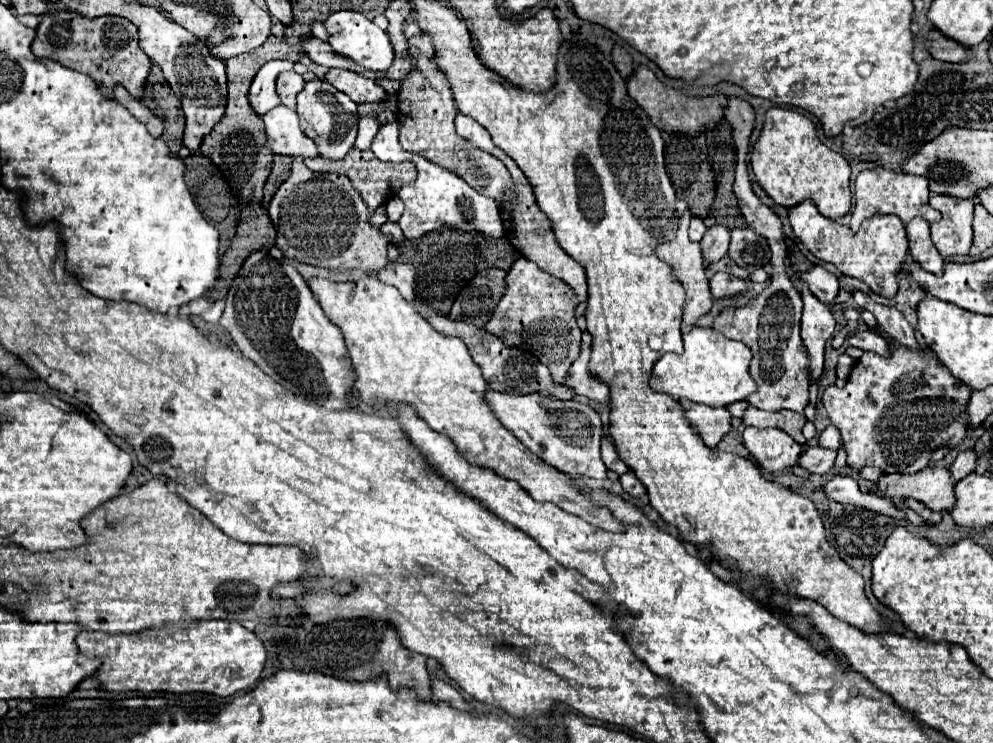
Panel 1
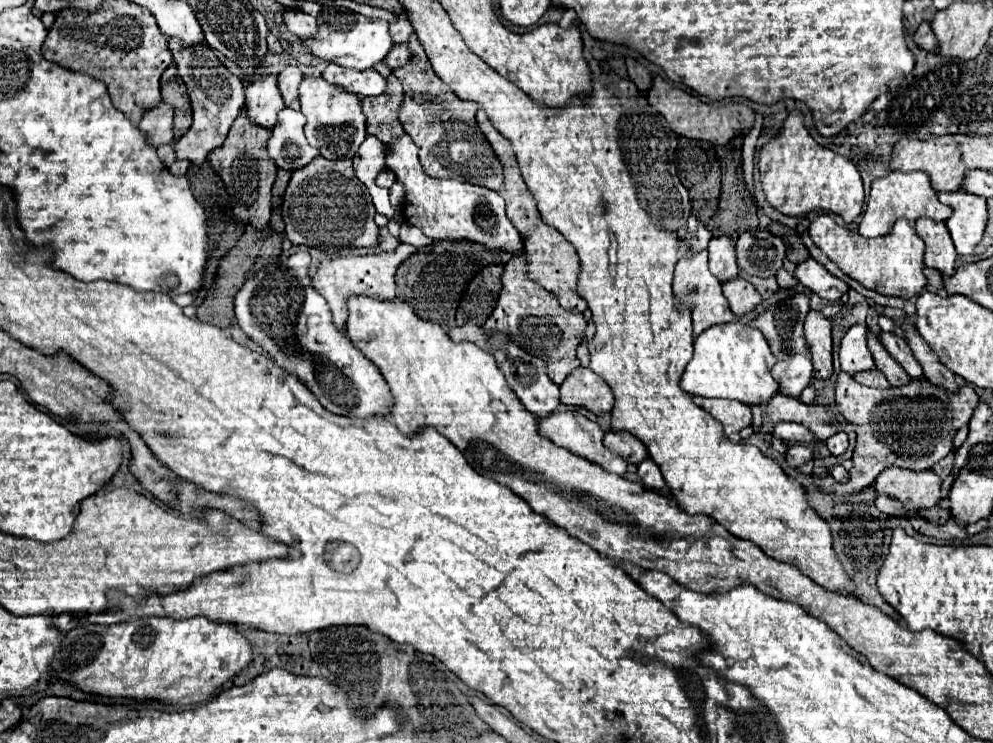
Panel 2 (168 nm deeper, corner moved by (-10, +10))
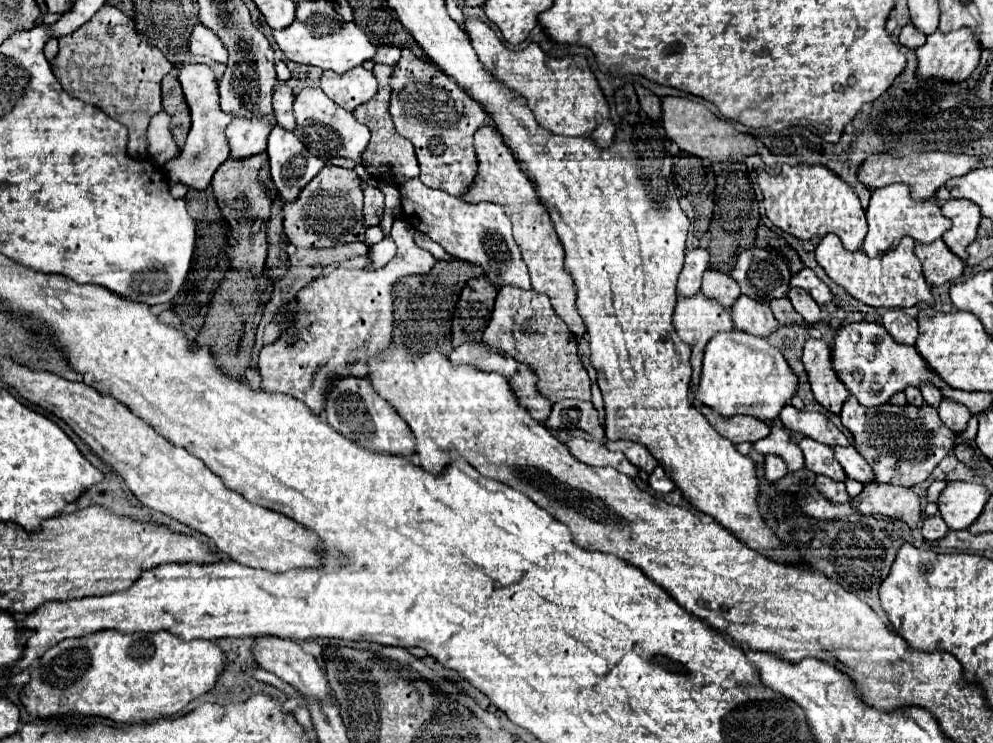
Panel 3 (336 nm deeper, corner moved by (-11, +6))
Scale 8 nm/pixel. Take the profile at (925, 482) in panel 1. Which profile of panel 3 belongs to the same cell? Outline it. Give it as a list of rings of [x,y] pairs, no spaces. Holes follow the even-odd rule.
[[[870,482],[854,498],[854,506],[860,514],[882,514],[888,518],[898,518],[910,528],[916,528],[922,518],[922,500],[914,488],[908,486]]]

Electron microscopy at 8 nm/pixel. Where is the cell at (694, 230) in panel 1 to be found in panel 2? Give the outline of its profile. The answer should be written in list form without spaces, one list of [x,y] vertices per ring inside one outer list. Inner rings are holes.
[[[699,224],[699,228],[689,238],[689,250],[705,250],[709,240],[711,240],[711,232],[703,224]]]

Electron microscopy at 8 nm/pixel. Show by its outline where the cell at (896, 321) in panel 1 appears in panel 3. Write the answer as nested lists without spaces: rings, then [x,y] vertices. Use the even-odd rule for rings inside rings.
[[[942,398],[942,404],[938,408],[938,414],[940,414],[942,422],[948,424],[948,426],[952,426],[952,430],[956,430],[956,432],[962,432],[966,428],[966,422],[972,416],[970,410],[964,404],[954,402],[950,398]]]

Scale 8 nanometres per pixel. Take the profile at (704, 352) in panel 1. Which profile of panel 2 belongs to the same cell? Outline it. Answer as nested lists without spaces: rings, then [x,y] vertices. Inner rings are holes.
[[[743,322],[717,324],[697,336],[693,358],[681,376],[681,388],[691,396],[729,398],[747,406],[759,406],[779,392],[779,384],[771,376],[773,366],[775,356],[759,330]]]

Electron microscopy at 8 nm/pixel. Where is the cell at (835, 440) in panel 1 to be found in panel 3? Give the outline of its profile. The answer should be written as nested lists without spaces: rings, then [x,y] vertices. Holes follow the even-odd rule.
[[[834,446],[834,458],[840,462],[840,466],[844,468],[848,478],[854,478],[858,482],[872,482],[874,480],[874,472],[872,468],[866,464],[866,460],[856,452],[854,446]]]

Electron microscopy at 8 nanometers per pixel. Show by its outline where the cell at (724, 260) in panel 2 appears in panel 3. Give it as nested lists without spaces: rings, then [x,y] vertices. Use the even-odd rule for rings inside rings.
[[[708,268],[704,272],[702,290],[710,298],[716,298],[718,302],[722,302],[722,306],[726,310],[730,310],[732,308],[732,302],[736,302],[736,298],[742,294],[740,292],[740,286],[736,284],[736,280],[730,274],[724,274],[724,272],[714,270],[714,268]]]

